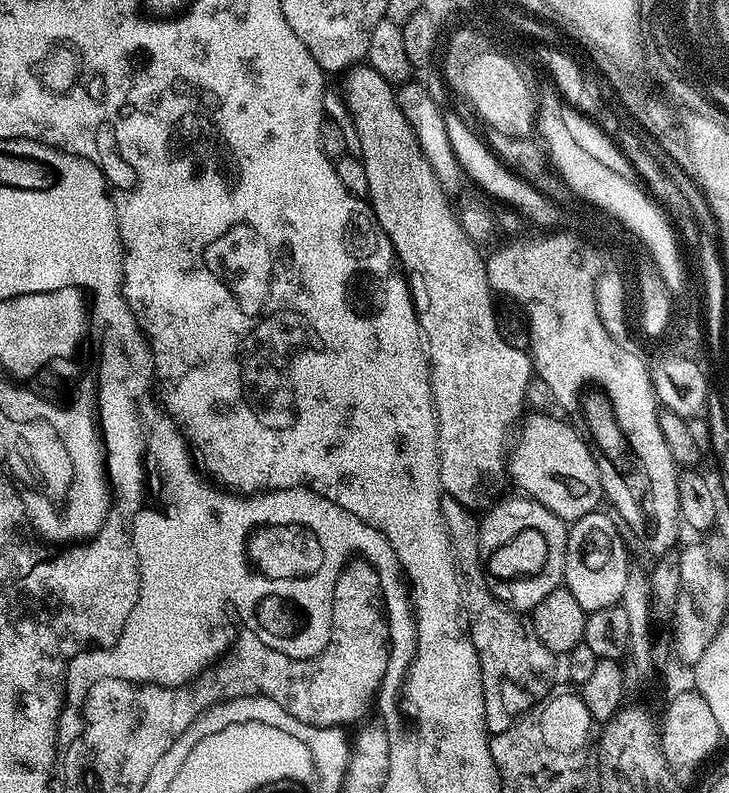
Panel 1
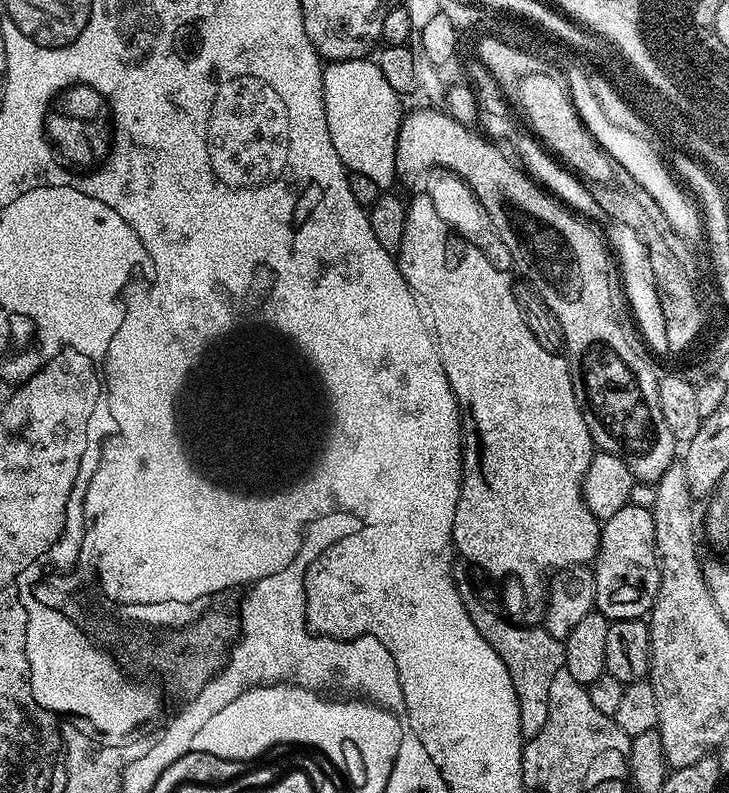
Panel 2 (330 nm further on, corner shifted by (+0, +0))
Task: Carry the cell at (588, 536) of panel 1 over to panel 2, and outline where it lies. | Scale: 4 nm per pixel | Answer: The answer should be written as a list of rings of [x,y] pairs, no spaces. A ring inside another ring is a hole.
[[[629,502],[609,520],[603,521],[600,530],[600,548],[594,561],[594,608],[609,622],[614,620],[639,620],[647,617],[656,600],[660,585],[660,562],[656,559],[655,526],[651,507]]]

